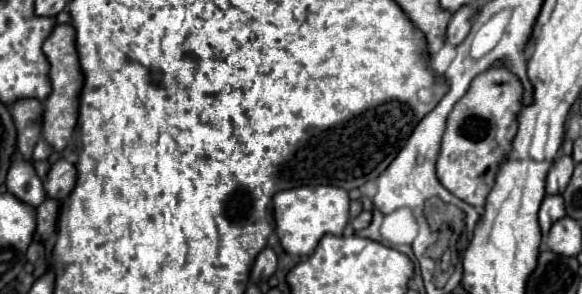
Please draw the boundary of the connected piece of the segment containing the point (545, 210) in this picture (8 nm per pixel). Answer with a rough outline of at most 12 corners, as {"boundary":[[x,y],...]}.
{"boundary":[[560,195],[544,197],[538,211],[542,237],[566,215]]}

